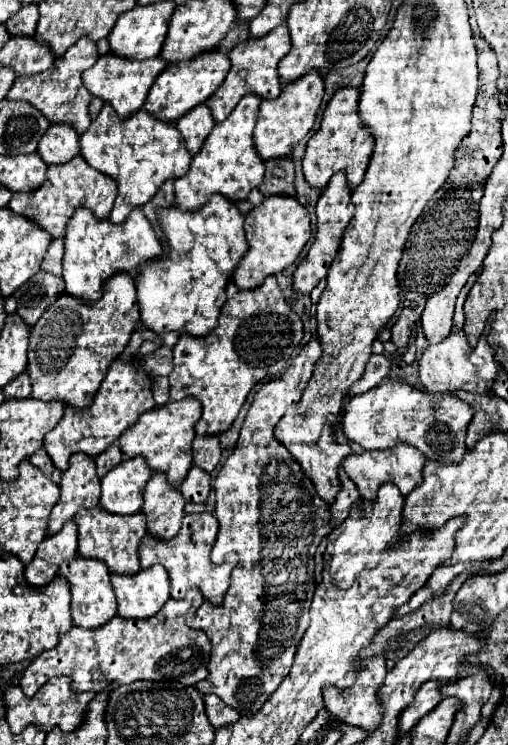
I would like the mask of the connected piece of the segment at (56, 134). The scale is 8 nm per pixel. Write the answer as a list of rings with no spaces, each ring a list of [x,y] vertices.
[[[49,126],[39,142],[37,152],[47,164],[69,162],[79,154],[79,134],[71,126]]]

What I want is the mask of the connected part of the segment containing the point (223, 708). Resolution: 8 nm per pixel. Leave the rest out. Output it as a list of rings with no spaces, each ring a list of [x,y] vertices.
[[[205,694],[205,710],[207,710],[207,718],[215,728],[221,728],[225,724],[233,724],[239,720],[239,712],[229,708],[227,704],[223,704],[219,698],[215,698],[215,694]]]

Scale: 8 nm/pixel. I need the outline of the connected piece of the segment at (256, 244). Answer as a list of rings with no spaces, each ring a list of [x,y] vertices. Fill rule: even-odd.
[[[265,196],[263,202],[245,216],[245,236],[249,250],[235,268],[233,282],[241,288],[253,288],[259,286],[265,276],[285,270],[299,258],[303,246],[311,238],[309,212],[295,196]]]

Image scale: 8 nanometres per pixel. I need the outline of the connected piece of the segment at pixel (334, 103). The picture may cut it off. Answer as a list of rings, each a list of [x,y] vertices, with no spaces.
[[[341,88],[335,92],[335,96],[329,100],[319,130],[309,138],[303,158],[303,174],[311,188],[323,190],[333,174],[345,172],[347,184],[351,190],[359,186],[359,182],[365,176],[369,156],[373,152],[373,136],[363,130],[357,114],[357,102],[359,102],[359,90],[357,88]]]

